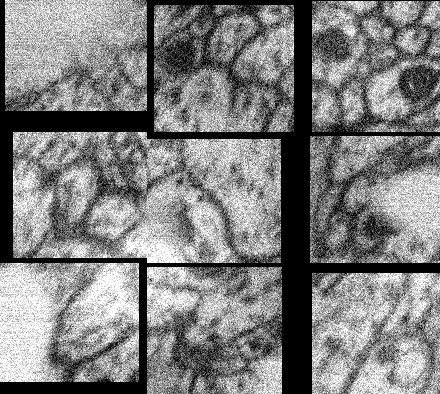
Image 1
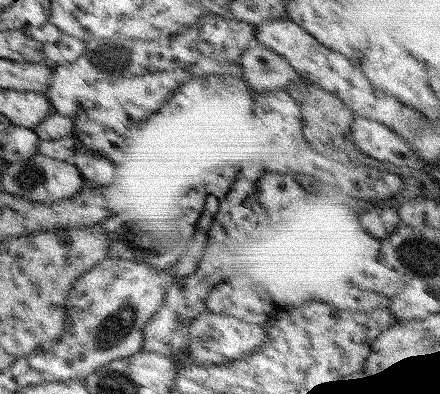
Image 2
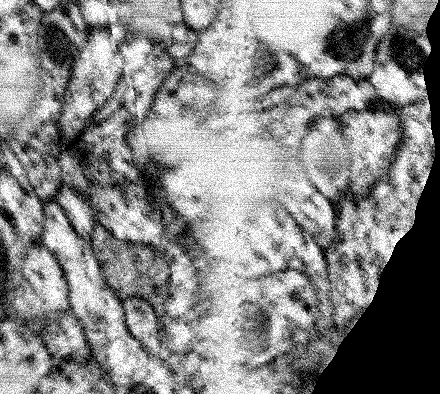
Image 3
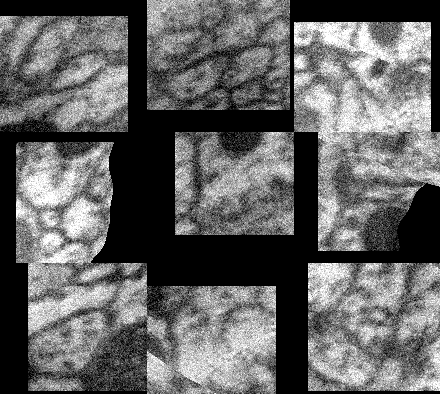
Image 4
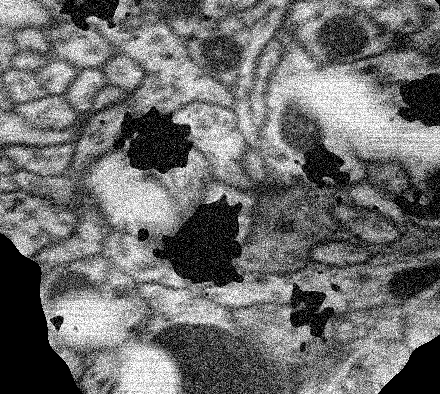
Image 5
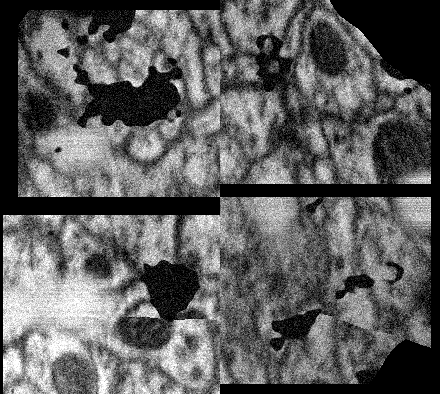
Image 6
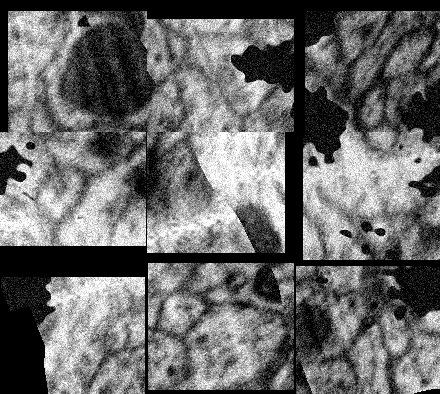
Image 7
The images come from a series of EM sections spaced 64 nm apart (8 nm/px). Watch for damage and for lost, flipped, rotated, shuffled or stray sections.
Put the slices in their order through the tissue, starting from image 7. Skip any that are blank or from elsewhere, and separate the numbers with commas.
7, 6, 5, 4, 3, 2, 1

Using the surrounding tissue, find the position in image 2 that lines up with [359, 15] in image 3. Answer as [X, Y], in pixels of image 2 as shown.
[77, 350]

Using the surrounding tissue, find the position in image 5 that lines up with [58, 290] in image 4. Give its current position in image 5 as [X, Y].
[260, 273]

